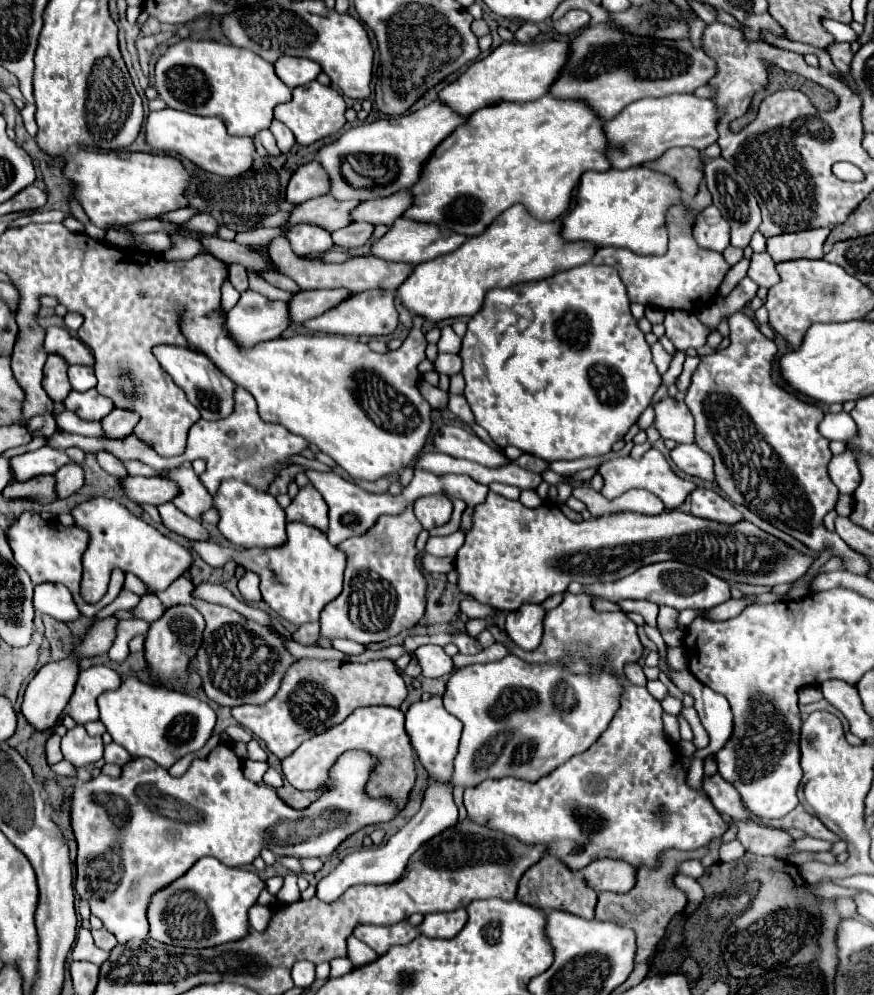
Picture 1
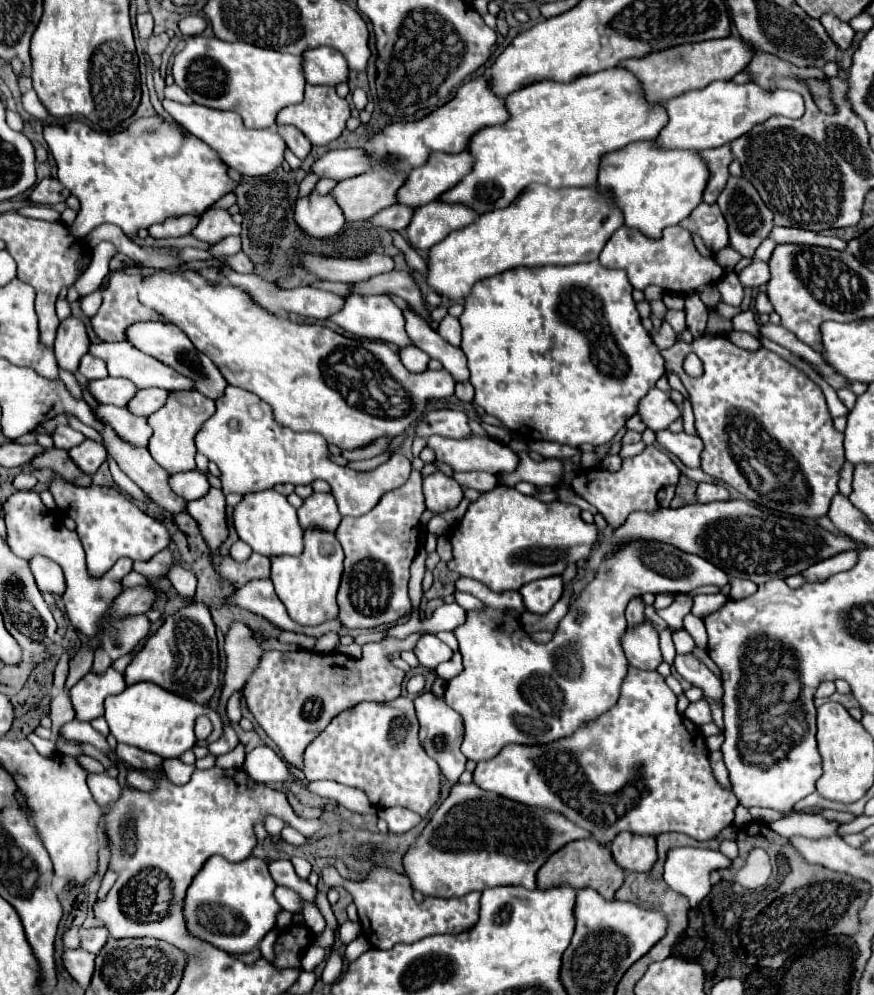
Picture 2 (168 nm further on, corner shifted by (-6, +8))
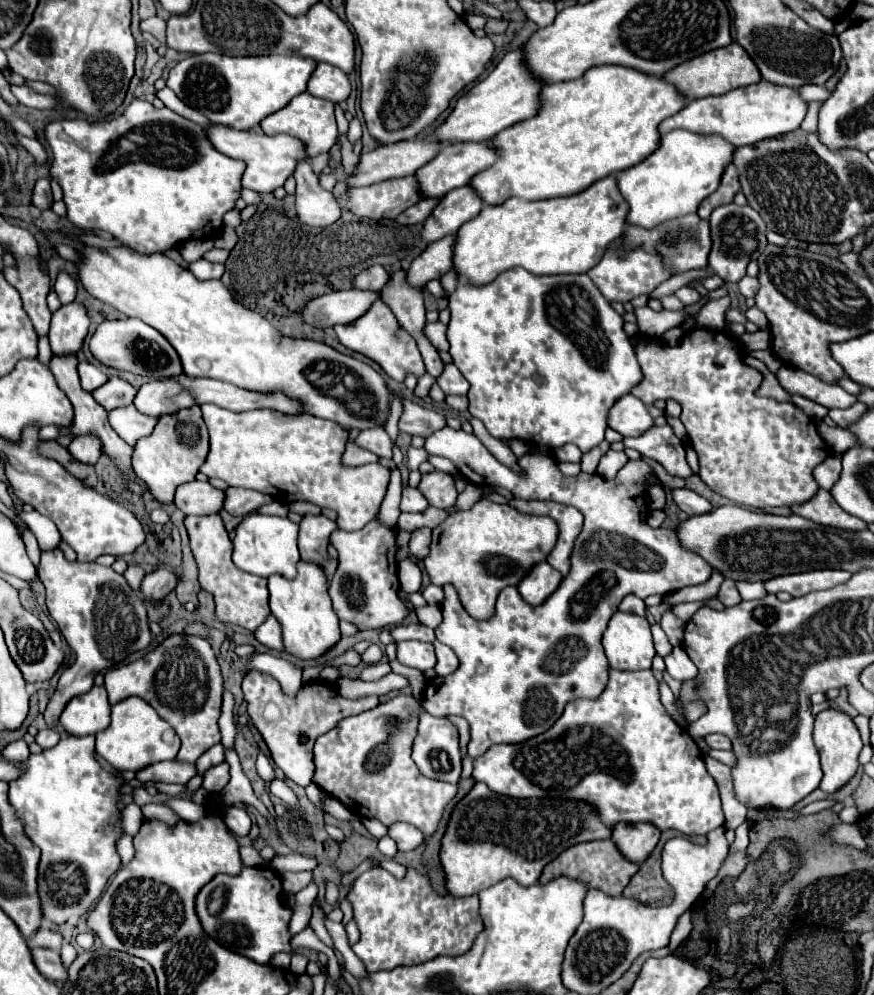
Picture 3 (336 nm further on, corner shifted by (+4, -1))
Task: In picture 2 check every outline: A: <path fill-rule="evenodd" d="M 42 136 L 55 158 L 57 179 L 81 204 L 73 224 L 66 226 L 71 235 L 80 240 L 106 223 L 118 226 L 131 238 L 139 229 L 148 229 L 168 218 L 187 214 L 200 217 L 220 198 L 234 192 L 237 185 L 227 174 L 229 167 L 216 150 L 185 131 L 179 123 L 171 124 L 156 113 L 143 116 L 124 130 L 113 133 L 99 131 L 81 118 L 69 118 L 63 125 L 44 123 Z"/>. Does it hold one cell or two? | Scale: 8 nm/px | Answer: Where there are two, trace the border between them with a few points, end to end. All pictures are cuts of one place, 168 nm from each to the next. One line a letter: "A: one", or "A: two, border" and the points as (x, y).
A: one

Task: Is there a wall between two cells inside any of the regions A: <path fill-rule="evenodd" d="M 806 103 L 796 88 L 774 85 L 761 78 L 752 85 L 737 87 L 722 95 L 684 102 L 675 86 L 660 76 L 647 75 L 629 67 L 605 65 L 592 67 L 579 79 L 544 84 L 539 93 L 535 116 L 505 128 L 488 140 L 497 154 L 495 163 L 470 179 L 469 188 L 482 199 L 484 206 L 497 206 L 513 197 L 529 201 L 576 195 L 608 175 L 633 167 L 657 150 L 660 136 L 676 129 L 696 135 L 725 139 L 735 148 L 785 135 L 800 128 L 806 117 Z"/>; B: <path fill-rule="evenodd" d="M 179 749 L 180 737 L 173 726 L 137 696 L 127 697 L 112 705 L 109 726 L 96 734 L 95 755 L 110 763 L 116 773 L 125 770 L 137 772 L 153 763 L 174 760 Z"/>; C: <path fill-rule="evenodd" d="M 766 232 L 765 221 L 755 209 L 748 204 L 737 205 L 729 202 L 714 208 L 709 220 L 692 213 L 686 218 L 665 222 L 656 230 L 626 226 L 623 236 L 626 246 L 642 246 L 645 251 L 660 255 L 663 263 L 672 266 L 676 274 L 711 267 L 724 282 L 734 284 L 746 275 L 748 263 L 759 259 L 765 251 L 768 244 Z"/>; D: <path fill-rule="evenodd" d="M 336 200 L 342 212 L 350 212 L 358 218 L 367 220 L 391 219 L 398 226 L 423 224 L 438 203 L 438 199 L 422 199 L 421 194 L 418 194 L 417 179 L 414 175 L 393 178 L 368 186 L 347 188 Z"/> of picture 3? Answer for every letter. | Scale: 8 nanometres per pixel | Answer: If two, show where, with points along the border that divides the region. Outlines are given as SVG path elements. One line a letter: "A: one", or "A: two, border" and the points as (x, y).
A: two, border (685, 103), (677, 112), (667, 116), (657, 126), (659, 136)
B: one
C: two, border (708, 220), (709, 236), (711, 239), (710, 253), (707, 260), (708, 266)
D: two, border (421, 200), (403, 210), (394, 220)

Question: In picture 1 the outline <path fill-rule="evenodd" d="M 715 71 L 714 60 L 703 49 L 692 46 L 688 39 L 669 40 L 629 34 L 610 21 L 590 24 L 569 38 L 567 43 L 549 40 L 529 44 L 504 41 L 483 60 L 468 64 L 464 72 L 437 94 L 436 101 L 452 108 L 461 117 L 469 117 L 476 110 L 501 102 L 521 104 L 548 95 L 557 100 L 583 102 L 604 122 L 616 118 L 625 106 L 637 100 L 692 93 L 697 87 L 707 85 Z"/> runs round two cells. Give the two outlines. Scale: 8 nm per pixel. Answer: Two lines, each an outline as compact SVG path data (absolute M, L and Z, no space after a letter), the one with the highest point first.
M613 21L590 24L569 38L568 47L567 61L549 86L548 96L557 100L583 102L586 106L590 106L592 112L603 122L616 118L625 106L637 100L692 93L697 87L707 85L716 71L714 60L709 58L703 49L692 46L688 39L669 40L629 34Z
M547 40L525 44L504 41L483 60L468 64L464 72L437 94L436 101L452 108L461 117L469 117L476 110L501 102L521 104L538 100L548 95L549 86L567 61L568 50L568 42Z

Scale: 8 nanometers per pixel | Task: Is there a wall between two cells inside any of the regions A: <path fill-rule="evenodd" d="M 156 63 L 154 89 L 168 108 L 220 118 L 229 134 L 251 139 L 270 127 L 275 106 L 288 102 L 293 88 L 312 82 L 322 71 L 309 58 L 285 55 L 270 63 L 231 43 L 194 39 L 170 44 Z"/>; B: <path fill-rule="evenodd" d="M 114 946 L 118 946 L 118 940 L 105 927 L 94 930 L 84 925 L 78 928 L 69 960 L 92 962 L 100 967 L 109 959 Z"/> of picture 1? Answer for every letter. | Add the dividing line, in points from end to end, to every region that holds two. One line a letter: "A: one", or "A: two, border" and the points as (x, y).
A: two, border (273, 63), (274, 73), (291, 89)
B: two, border (91, 929), (94, 943), (102, 949), (109, 951)

